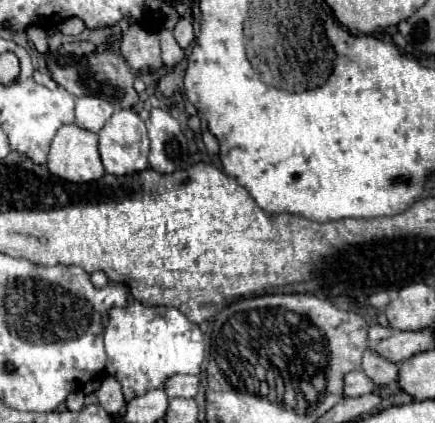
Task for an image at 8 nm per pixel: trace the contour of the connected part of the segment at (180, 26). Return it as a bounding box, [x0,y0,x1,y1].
[173,19,193,49]

